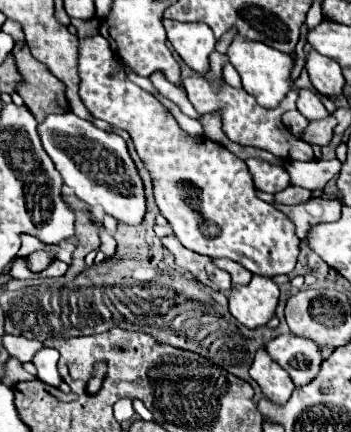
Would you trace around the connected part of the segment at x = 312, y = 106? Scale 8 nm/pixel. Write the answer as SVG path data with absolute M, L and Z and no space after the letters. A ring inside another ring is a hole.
M298 89L298 101L296 101L296 107L298 107L298 111L300 111L306 119L310 119L310 121L328 117L326 107L322 105L320 97L318 97L312 89Z

